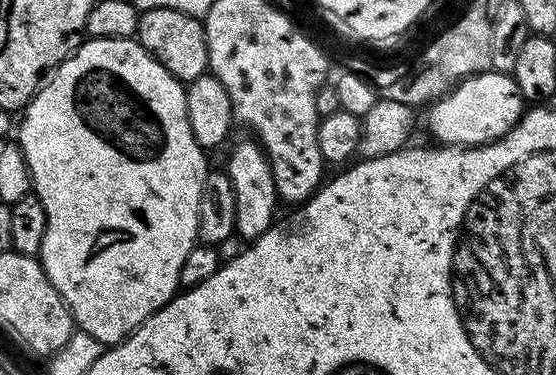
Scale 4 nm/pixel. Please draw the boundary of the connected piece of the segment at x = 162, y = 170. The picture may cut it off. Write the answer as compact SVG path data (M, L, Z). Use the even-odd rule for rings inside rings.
M87 38L74 51L70 52L62 63L53 68L50 80L39 86L34 97L21 112L22 124L17 124L16 142L22 148L28 161L30 175L34 179L33 194L40 197L44 205L44 213L48 213L48 233L44 233L44 245L40 262L46 276L60 293L66 307L74 317L74 322L81 330L92 333L96 341L104 345L121 343L127 335L134 334L140 324L152 313L165 307L179 290L180 269L182 262L194 251L199 242L198 210L200 209L200 189L208 174L206 167L207 152L192 137L192 129L188 125L188 109L186 108L186 88L178 82L160 61L156 61L144 50L141 43L133 38L104 39Z

